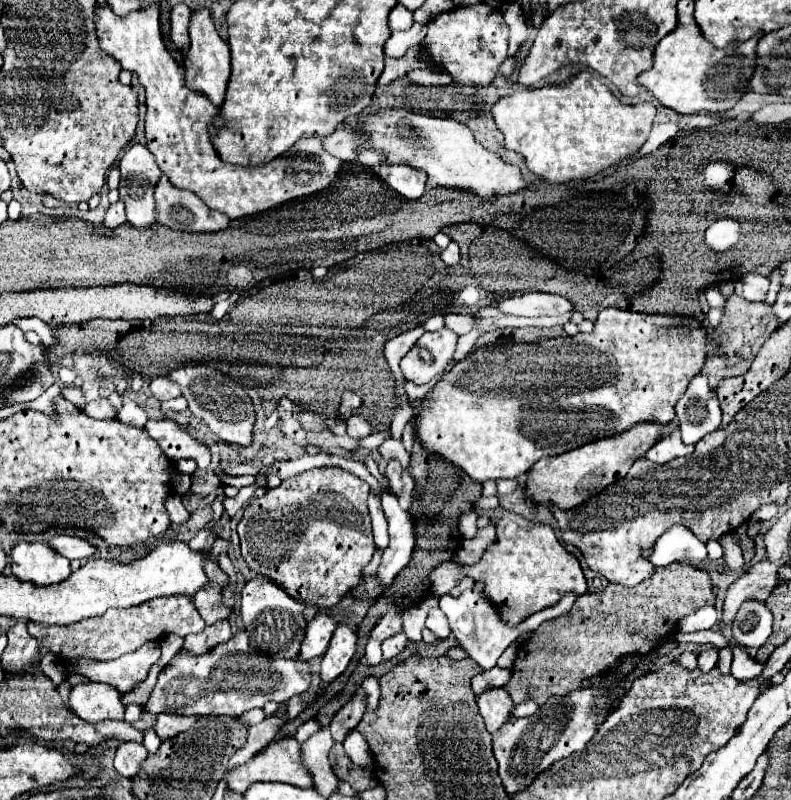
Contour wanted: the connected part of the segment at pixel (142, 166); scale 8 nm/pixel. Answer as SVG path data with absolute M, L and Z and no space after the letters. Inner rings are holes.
M132 145L124 151L120 159L120 201L126 205L126 221L138 229L150 229L154 227L156 221L156 203L154 203L154 187L162 175L160 167L154 161L154 155L148 151L146 145Z

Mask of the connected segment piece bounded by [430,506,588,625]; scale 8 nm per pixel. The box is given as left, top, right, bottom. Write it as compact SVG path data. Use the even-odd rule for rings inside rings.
M501 506L491 510L479 510L478 514L497 520L496 541L488 545L482 559L470 567L458 563L442 563L438 569L434 569L430 573L430 579L432 591L436 595L446 595L458 583L460 577L470 575L476 581L482 579L486 585L486 597L498 605L506 605L512 613L508 615L508 623L518 625L532 613L556 605L566 593L588 593L586 579L578 559L560 545L550 525L526 521L524 517L514 515Z

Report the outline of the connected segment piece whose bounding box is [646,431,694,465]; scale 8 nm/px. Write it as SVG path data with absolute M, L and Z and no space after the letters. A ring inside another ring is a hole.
M672 433L670 437L658 441L648 453L646 453L646 459L658 463L658 465L664 465L672 459L678 459L678 457L684 457L684 455L690 455L694 451L694 447L690 445L684 445L682 439L680 439L680 433Z

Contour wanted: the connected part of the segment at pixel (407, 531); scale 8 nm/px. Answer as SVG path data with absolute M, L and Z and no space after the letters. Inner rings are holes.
M382 489L382 507L388 519L390 545L382 555L380 567L376 571L376 581L386 589L394 577L408 565L414 551L414 521L408 511L402 511L390 489Z

